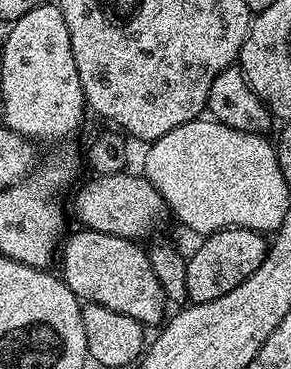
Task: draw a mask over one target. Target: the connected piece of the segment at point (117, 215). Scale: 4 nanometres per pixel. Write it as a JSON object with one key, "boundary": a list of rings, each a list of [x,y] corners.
{"boundary":[[[140,173],[129,174],[98,174],[90,177],[90,182],[85,182],[77,190],[77,195],[73,198],[73,210],[77,213],[80,225],[87,230],[95,232],[107,232],[107,236],[119,236],[120,238],[132,238],[134,240],[145,240],[148,234],[153,234],[167,219],[167,207],[163,196],[150,182]]]}

